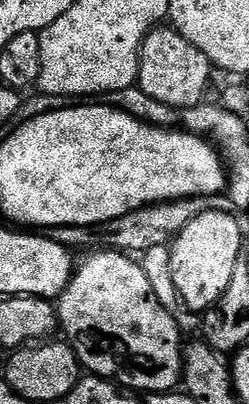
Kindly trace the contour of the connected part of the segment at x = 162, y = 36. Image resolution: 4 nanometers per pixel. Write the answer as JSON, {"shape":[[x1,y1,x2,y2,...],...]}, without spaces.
{"shape":[[157,25,144,38,140,47,140,78,138,86,150,97,166,106,183,109,205,102,208,82,214,76,214,68,186,37,182,37,171,25]]}

